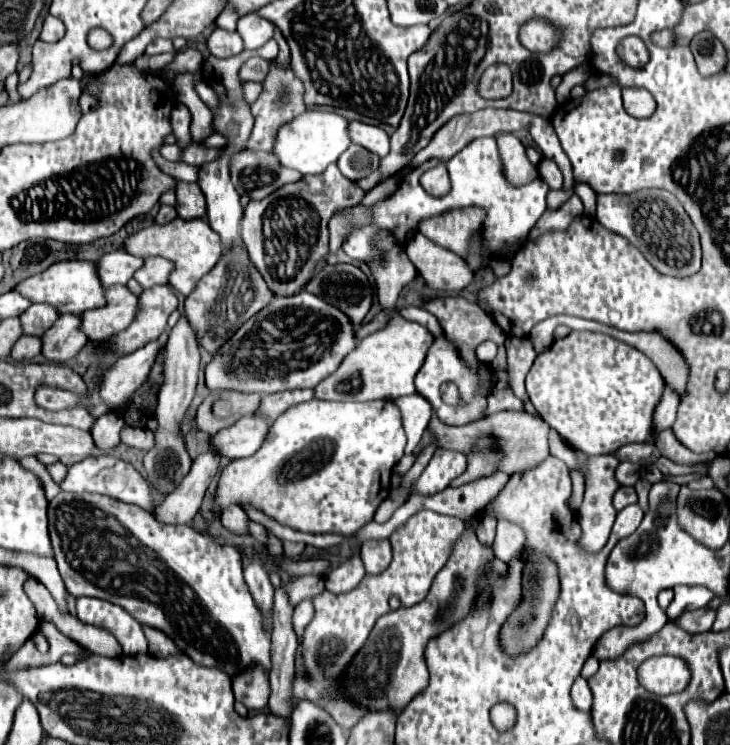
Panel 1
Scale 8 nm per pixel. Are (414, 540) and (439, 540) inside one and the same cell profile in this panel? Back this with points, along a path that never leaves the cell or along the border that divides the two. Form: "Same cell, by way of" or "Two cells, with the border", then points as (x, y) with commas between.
Same cell, by way of (427, 541)

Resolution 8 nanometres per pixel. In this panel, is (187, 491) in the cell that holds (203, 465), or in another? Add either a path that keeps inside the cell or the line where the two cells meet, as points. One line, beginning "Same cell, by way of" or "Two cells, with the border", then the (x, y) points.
Same cell, by way of (194, 478)

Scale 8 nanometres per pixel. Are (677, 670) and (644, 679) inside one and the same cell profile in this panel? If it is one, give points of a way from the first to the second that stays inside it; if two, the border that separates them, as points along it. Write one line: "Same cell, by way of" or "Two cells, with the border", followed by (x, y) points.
Same cell, by way of (661, 674)

